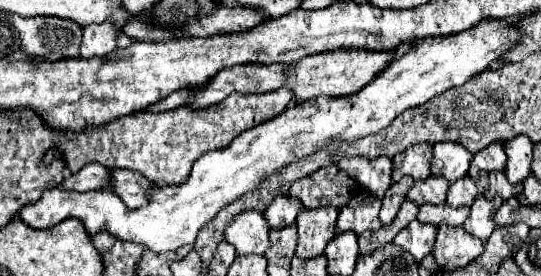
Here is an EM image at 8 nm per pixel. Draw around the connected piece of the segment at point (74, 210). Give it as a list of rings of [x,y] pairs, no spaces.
[[[485,18],[477,26],[445,38],[423,38],[409,44],[405,54],[397,56],[387,70],[383,70],[363,90],[347,96],[317,96],[315,100],[297,102],[277,118],[263,122],[241,136],[227,148],[203,154],[195,164],[191,176],[177,186],[155,186],[147,192],[149,202],[141,208],[129,210],[119,196],[105,190],[89,192],[63,192],[59,188],[45,190],[39,202],[27,204],[17,218],[37,230],[51,228],[67,218],[83,222],[89,236],[109,232],[119,240],[141,244],[153,252],[177,250],[193,244],[197,232],[207,224],[223,206],[239,196],[259,188],[259,184],[287,162],[301,160],[327,146],[331,138],[355,140],[387,128],[401,112],[425,104],[429,98],[443,94],[453,86],[461,86],[473,76],[481,74],[499,60],[507,50],[521,42],[521,18],[493,20]]]

